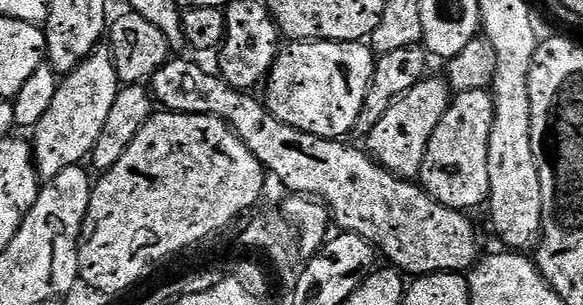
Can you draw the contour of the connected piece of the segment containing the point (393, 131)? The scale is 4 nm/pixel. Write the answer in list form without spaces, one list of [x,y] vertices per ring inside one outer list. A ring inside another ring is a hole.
[[[424,77],[415,87],[409,89],[392,103],[381,117],[381,121],[369,133],[365,147],[382,167],[394,168],[394,163],[403,163],[408,159],[414,165],[422,164],[427,152],[426,143],[431,140],[441,117],[445,117],[448,107],[453,103],[453,92],[446,78],[431,79]],[[419,127],[427,127],[419,131]]]

